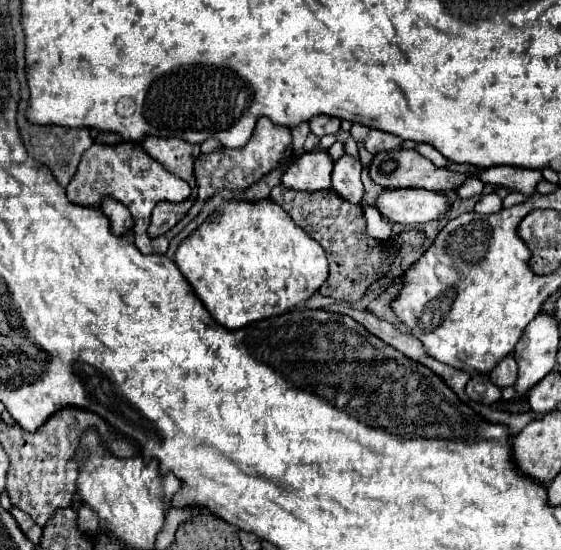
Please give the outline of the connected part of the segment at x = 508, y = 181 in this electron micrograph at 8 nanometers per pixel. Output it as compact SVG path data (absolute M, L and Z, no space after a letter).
M490 167L480 173L480 179L482 183L500 185L524 195L532 195L536 191L536 183L542 179L542 171L524 167Z

